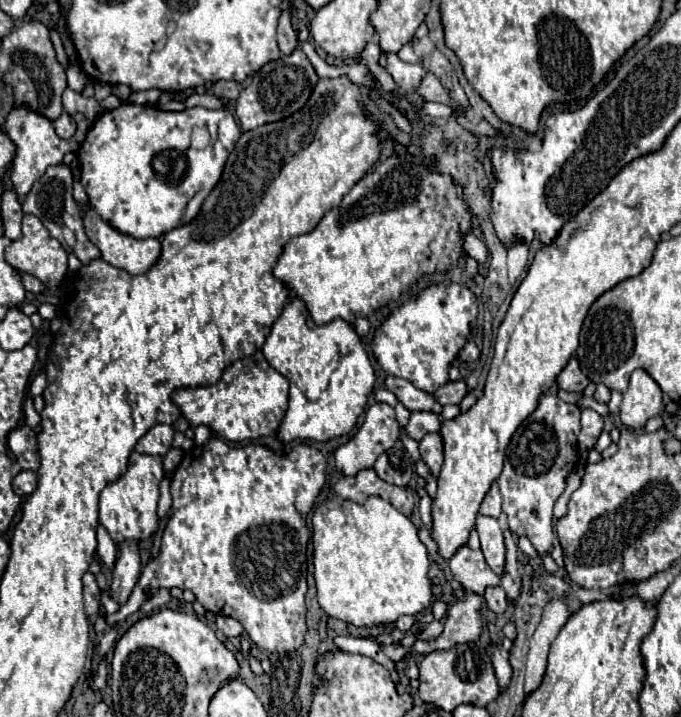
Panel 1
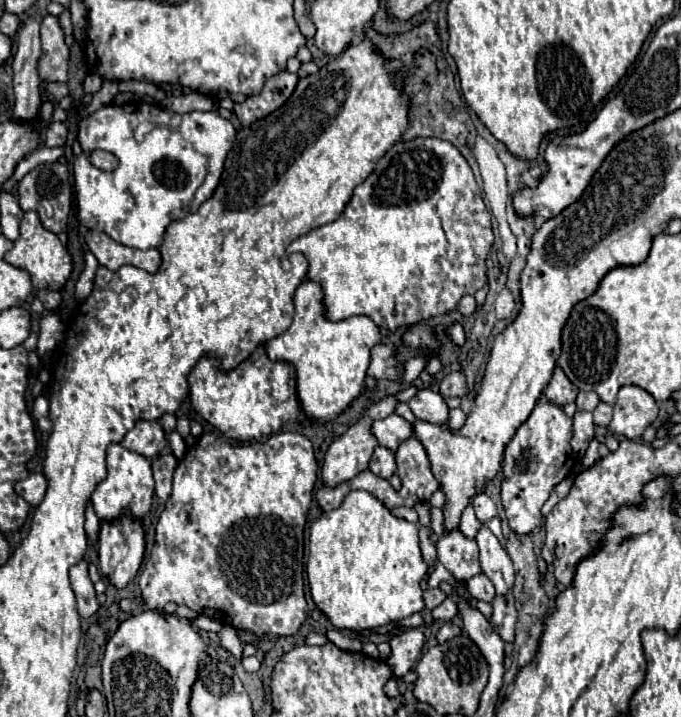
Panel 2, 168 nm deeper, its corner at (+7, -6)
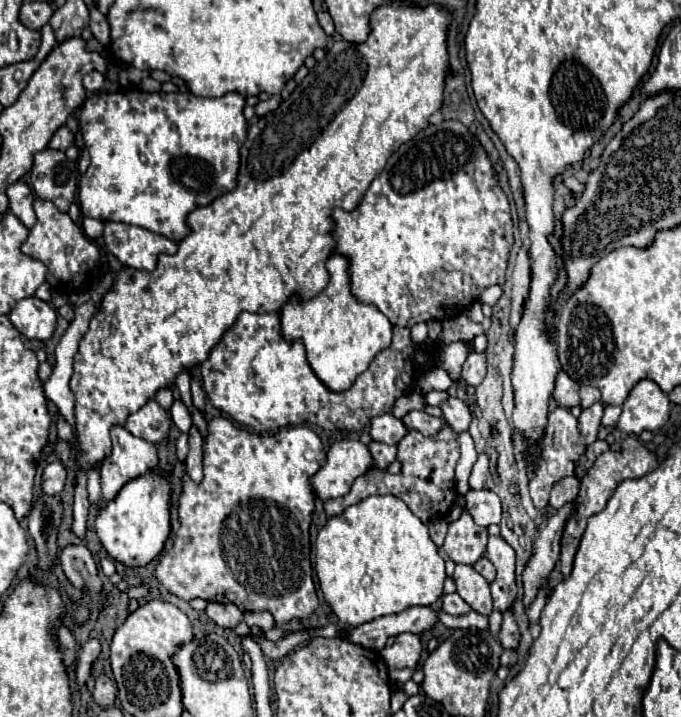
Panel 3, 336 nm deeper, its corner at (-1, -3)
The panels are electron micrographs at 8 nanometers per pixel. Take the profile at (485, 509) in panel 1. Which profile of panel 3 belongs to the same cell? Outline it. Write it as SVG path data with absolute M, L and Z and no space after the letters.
M483 488L483 490L469 490L465 494L465 508L473 516L473 520L487 528L491 524L499 524L501 520L501 500L495 492Z

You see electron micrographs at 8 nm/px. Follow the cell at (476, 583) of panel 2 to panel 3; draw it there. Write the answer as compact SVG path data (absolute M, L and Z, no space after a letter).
M481 556L473 566L475 566L475 570L477 570L487 582L493 582L493 578L495 578L495 566L489 562L489 558Z

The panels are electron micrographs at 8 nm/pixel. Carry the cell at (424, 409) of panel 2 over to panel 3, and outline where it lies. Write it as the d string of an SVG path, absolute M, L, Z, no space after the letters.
M451 396L447 402L441 404L441 410L443 410L443 420L445 420L457 434L469 430L469 424L471 424L471 420L473 420L473 414L471 414L469 406L467 406L463 400Z

